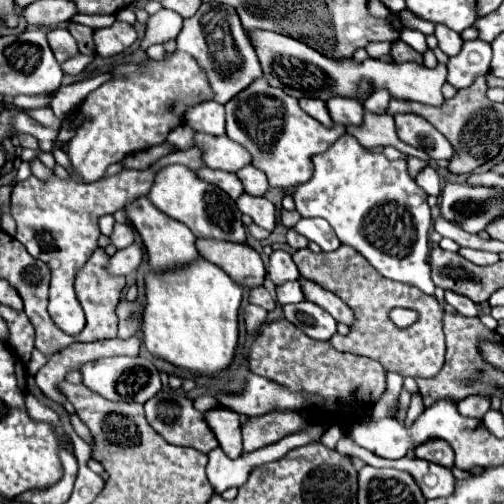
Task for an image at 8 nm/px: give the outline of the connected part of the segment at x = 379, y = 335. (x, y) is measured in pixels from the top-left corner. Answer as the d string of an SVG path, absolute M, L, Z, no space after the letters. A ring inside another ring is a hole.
M341 244L333 252L311 252L309 248L301 248L293 254L293 260L303 278L317 282L325 290L339 296L355 314L355 322L349 326L349 334L331 336L329 344L335 350L351 352L359 356L373 358L381 362L387 372L397 372L401 376L411 378L429 378L437 376L441 364L445 360L445 336L443 336L443 304L435 296L425 296L419 288L409 284L397 284L393 280L385 280L379 272L373 272L373 266L355 250ZM393 308L411 308L419 312L419 318L409 328L395 328L393 320L389 320L389 312Z

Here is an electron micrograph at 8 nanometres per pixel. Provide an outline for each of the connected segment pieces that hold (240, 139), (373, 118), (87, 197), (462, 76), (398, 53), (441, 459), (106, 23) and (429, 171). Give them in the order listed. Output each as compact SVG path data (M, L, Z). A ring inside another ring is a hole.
M265 78L253 80L245 92L239 92L225 104L227 112L227 136L235 140L237 144L245 146L245 150L253 156L253 166L263 170L269 178L269 186L279 186L279 188L291 188L297 184L307 182L313 176L313 156L327 152L329 146L345 134L345 126L335 124L333 128L325 128L317 120L313 120L307 112L301 110L299 100L285 94L281 88L273 88Z
M367 112L365 114L365 122L359 126L359 128L347 128L347 132L351 136L355 136L361 146L367 146L367 148L379 148L379 146L395 146L399 152L407 154L407 156L415 156L415 158L421 158L425 162L429 162L429 154L425 154L423 150L419 148L413 148L405 142L401 142L395 134L395 120L393 116L389 114L371 114Z
M193 146L185 152L173 152L161 160L157 160L147 170L121 170L111 178L97 180L93 184L79 184L75 180L59 180L53 176L47 182L37 180L35 176L15 184L11 194L11 216L17 222L15 238L27 248L27 252L45 262L51 270L51 292L49 292L48 311L53 322L69 335L79 334L86 323L84 311L74 292L74 280L77 272L85 266L89 256L99 246L97 240L101 236L99 216L113 214L121 210L127 202L147 196L155 176L161 168L169 164L183 164L191 170L199 170L203 162L201 148Z
M475 38L463 42L463 48L457 56L449 58L447 62L447 82L453 84L457 90L467 88L475 82L477 76L483 76L489 72L491 64L491 44L485 44L485 40Z
M397 40L393 44L391 56L393 56L395 62L423 62L423 56L419 52L415 52L411 46L407 46L405 42L401 42L401 40Z
M427 440L425 444L417 446L417 458L451 468L455 460L455 452L453 448L449 448L449 444L445 444L445 440Z
M77 13L71 18L71 21L89 26L92 29L109 27L116 20L116 14L111 15L85 15Z
M429 164L417 174L415 182L417 182L417 186L421 186L427 194L433 194L433 196L439 196L439 194L441 194L441 178L439 178L437 170L431 168Z

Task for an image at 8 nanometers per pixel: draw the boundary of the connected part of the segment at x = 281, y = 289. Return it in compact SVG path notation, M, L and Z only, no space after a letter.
M289 282L289 284L281 284L275 288L277 292L277 302L279 304L293 304L293 302L301 302L303 300L303 292L299 282Z

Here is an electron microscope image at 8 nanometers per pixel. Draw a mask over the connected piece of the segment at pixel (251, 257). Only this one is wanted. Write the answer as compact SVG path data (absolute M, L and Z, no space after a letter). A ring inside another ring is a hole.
M197 240L201 258L217 264L231 280L243 288L257 288L265 280L265 266L261 256L247 244L233 244L221 240Z

